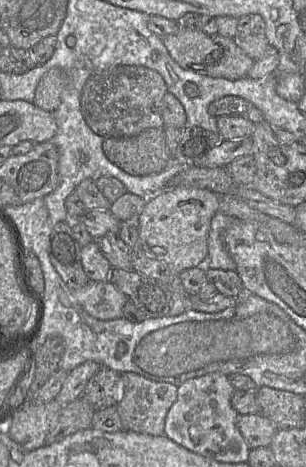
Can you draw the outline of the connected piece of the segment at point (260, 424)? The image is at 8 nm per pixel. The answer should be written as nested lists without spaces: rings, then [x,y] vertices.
[[[260,413],[238,414],[236,424],[250,449],[270,446],[278,430],[271,420]]]

